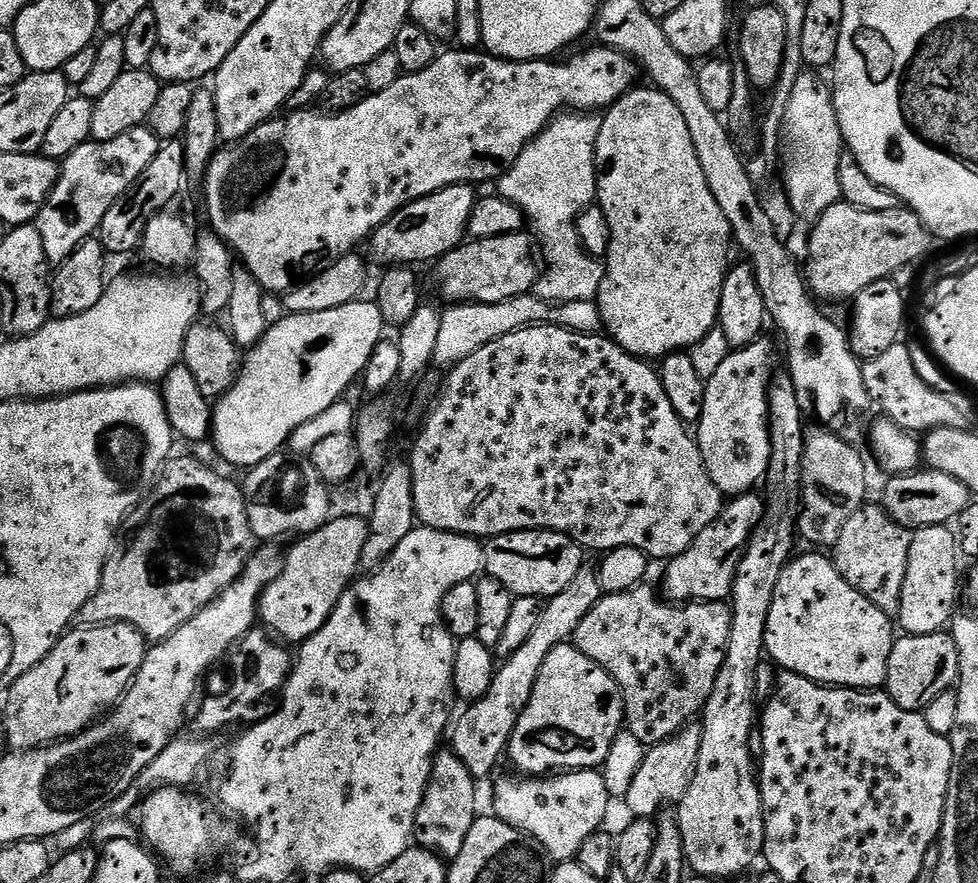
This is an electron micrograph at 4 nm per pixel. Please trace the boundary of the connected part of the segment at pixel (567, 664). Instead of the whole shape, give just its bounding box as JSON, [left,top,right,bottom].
[507,643,622,778]

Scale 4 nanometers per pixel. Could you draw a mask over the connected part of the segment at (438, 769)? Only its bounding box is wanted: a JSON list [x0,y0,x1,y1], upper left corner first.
[415,748,478,859]

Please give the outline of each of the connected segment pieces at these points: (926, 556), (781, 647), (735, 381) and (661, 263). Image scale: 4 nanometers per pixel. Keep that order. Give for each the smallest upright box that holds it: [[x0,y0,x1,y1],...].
[[898,527,962,635],[764,554,894,688],[695,338,776,498],[596,86,730,358]]

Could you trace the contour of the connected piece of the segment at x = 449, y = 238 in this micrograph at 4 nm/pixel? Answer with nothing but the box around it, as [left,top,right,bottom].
[364,184,478,266]

